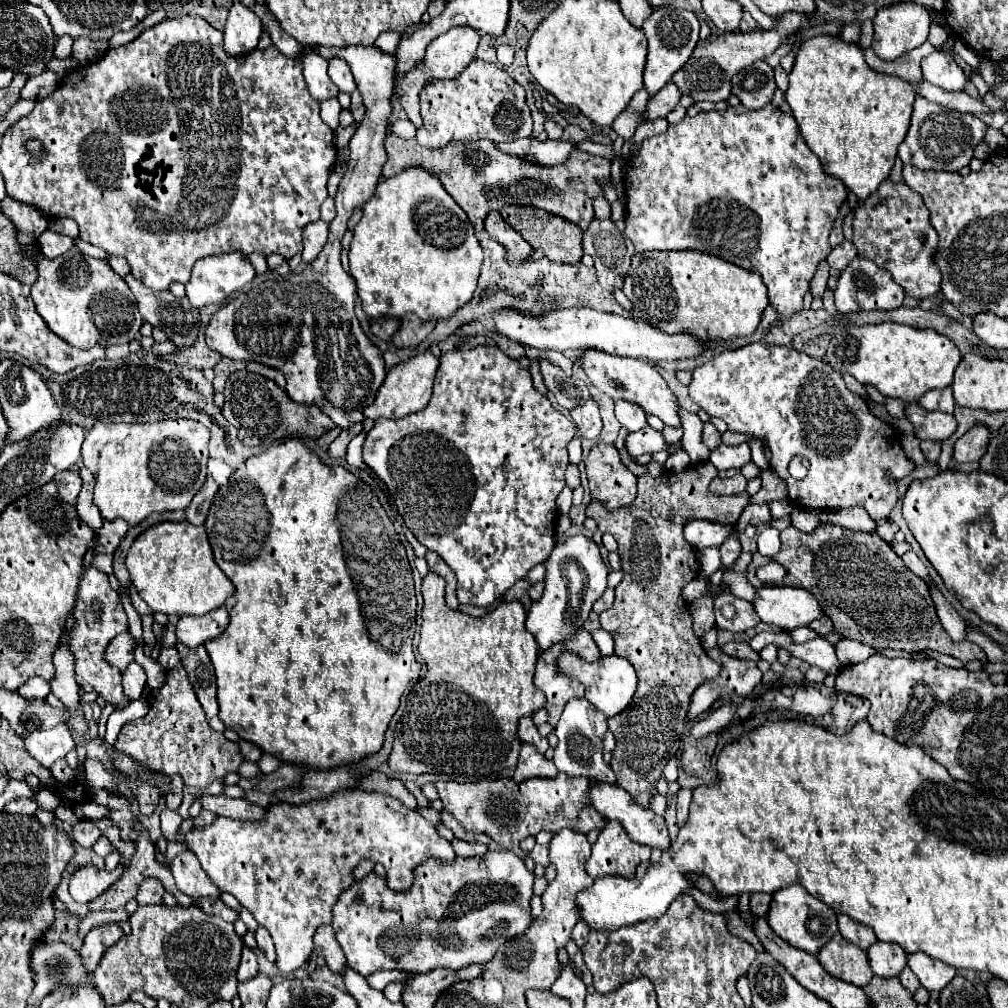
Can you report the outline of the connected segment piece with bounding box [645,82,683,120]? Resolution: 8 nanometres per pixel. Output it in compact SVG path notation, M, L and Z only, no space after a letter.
M669 82L665 88L659 90L659 94L655 94L649 104L647 104L647 120L657 120L657 118L665 118L681 100L681 90Z

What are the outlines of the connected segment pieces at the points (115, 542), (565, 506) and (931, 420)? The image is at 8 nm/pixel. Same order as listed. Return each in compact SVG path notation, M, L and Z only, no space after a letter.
M117 518L117 520L111 520L111 522L103 522L101 530L97 532L97 544L95 544L95 552L101 554L101 552L107 552L107 554L113 554L119 546L119 542L123 540L125 532L127 532L127 522Z
M565 486L561 490L561 494L557 496L557 510L559 510L559 514L565 516L569 512L569 508L571 508L571 488Z
M917 402L905 404L905 418L913 424L915 436L919 440L941 440L943 442L957 428L957 422L951 414L925 410Z

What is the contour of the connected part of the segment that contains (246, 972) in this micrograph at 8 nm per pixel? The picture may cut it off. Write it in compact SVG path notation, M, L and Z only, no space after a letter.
M245 946L243 948L243 956L241 956L241 964L239 964L239 970L237 970L237 980L239 982L251 980L257 972L259 972L257 970L257 956Z

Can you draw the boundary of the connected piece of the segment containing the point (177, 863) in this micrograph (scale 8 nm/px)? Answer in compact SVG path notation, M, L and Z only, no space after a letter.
M183 852L177 854L171 860L171 874L175 878L177 888L191 896L193 900L201 898L201 896L219 896L221 892L209 882L207 874L203 872L197 856L193 852Z

